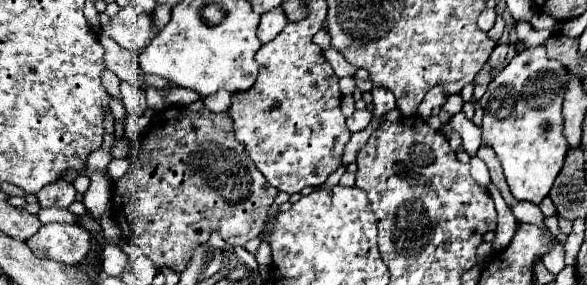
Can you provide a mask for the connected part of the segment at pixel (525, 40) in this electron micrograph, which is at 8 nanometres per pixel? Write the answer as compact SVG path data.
M517 22L515 26L515 32L517 32L517 40L521 44L525 44L527 48L529 46L539 46L539 44L545 44L549 38L551 38L551 30L535 30L529 22Z

